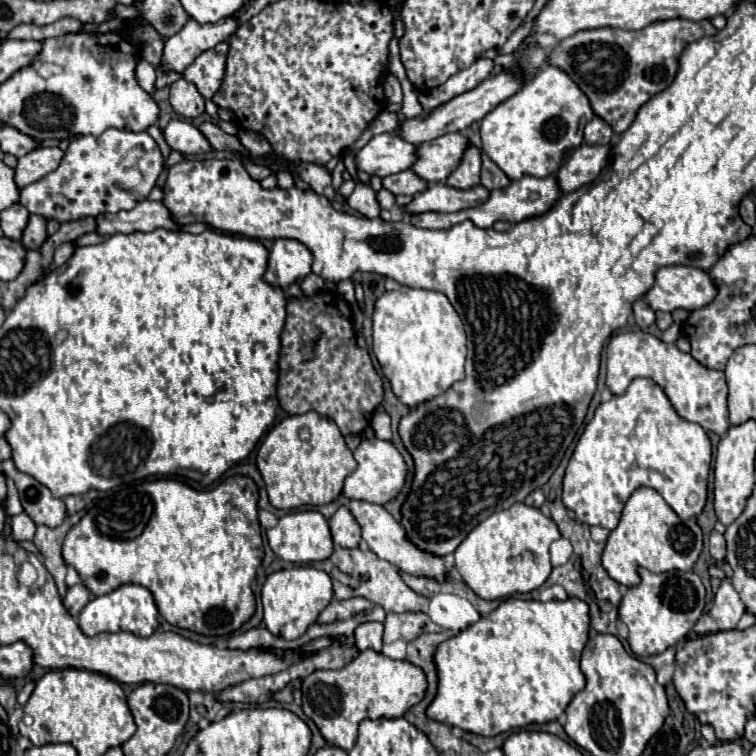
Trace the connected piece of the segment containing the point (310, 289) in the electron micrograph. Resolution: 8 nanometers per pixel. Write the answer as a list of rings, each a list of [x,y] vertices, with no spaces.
[[[309,274],[303,282],[301,282],[301,290],[307,294],[307,296],[313,296],[313,292],[319,292],[323,288],[323,280],[317,276],[317,274]]]

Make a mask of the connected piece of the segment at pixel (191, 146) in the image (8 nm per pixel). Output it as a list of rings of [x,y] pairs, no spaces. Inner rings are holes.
[[[171,120],[169,126],[163,130],[163,136],[171,146],[171,150],[177,150],[185,156],[207,154],[211,150],[211,144],[207,142],[207,138],[185,120]]]

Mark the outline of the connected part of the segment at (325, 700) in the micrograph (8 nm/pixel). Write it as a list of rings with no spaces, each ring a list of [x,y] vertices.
[[[365,650],[339,670],[317,670],[303,680],[303,712],[311,718],[323,738],[343,750],[351,750],[357,738],[361,720],[371,718],[401,718],[409,708],[419,704],[425,696],[425,672],[407,662],[393,660],[381,652]]]

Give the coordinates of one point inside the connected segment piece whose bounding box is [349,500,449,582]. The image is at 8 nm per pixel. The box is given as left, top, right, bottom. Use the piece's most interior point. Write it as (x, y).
(383, 534)

